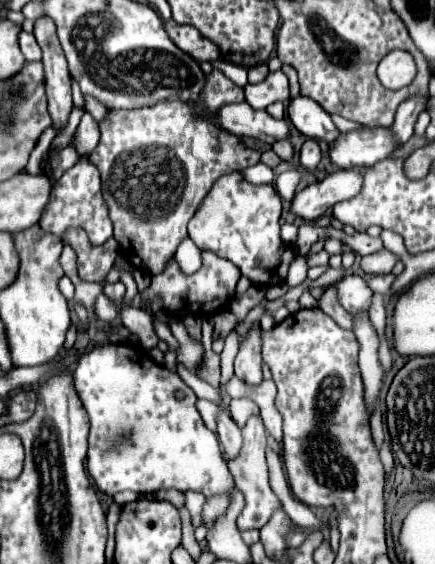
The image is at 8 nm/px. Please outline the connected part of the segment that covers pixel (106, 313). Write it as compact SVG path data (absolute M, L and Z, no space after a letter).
M104 294L98 296L98 300L96 300L96 314L98 314L98 318L100 318L102 322L112 322L112 320L116 320L116 316L118 316L116 306L114 306L112 302L108 302L108 298L106 298Z

